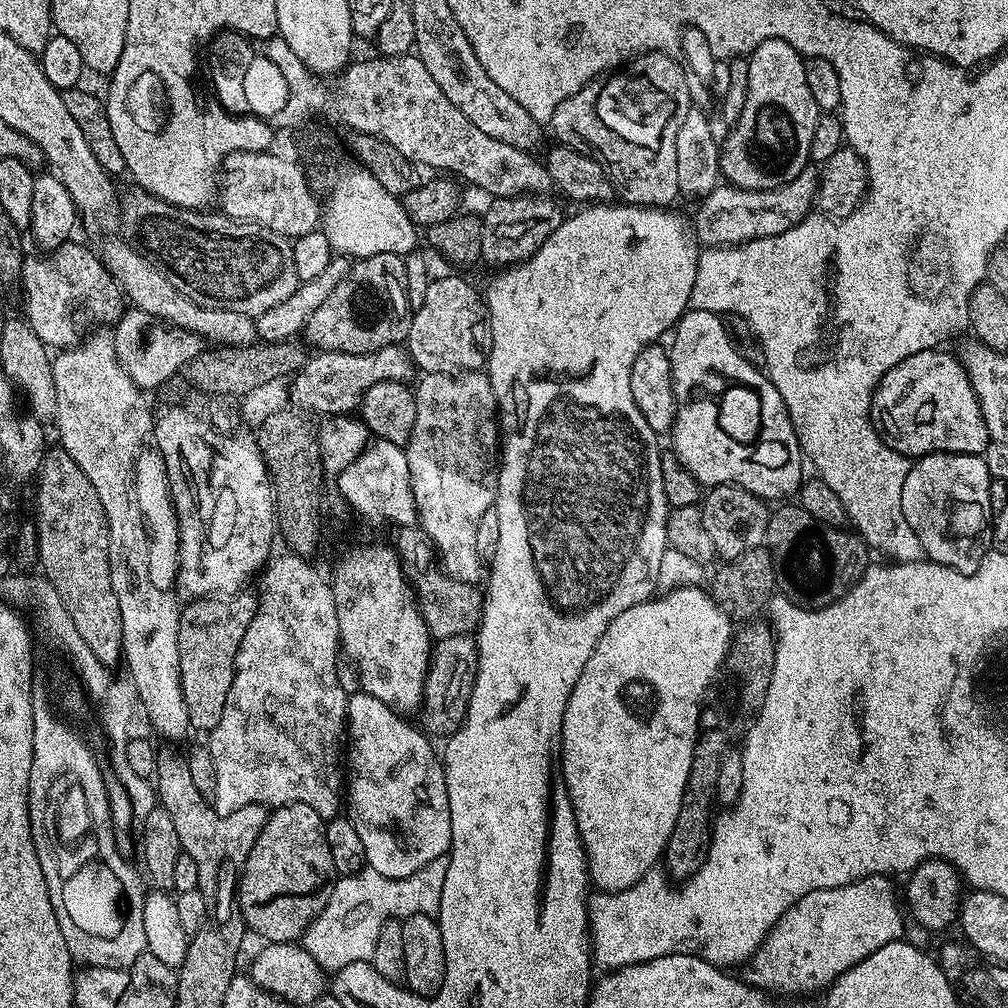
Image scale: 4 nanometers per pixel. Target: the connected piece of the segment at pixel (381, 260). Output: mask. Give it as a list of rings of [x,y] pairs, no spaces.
[[[374,254],[367,256],[364,260],[356,260],[346,274],[346,278],[342,278],[342,282],[334,286],[334,292],[330,294],[330,298],[326,298],[326,302],[322,302],[322,306],[318,306],[314,314],[310,314],[310,318],[304,323],[303,339],[313,349],[346,354],[366,354],[391,344],[403,345],[408,339],[410,319],[408,287],[404,283],[404,259],[405,257],[394,254]]]

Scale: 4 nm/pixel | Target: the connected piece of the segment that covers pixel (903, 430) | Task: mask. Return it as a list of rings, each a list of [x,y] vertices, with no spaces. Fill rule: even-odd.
[[[931,348],[918,354],[910,354],[910,358],[886,370],[872,394],[872,424],[880,433],[884,444],[898,450],[903,456],[919,458],[930,456],[934,452],[960,452],[964,456],[978,456],[988,445],[988,427],[982,418],[974,386],[959,359],[953,353],[951,356],[944,351],[940,348]]]

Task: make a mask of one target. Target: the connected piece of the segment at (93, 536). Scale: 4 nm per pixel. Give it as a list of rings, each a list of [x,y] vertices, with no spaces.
[[[59,446],[50,447],[45,451],[43,460],[40,461],[40,470],[36,484],[36,529],[34,535],[36,538],[35,551],[40,552],[40,568],[39,571],[54,586],[54,590],[58,590],[58,598],[62,602],[64,609],[68,611],[69,618],[74,622],[74,626],[78,630],[78,634],[82,634],[82,642],[86,642],[86,646],[90,646],[90,651],[94,654],[94,658],[98,658],[98,662],[109,666],[119,665],[122,660],[124,643],[122,642],[122,618],[118,610],[118,598],[112,589],[110,582],[110,558],[108,557],[108,523],[106,522],[106,514],[102,510],[102,501],[98,498],[97,491],[94,486],[90,486],[90,478],[86,478],[86,474],[82,474],[82,470],[78,466],[78,462],[74,462],[74,458],[70,458],[70,454],[66,454],[66,450]]]

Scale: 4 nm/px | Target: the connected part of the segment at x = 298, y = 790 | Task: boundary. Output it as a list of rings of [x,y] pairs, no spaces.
[[[295,554],[273,555],[268,563],[264,565],[259,573],[260,592],[256,602],[256,613],[246,626],[246,635],[242,637],[242,646],[238,646],[236,655],[236,673],[230,686],[230,694],[226,694],[226,710],[222,710],[222,719],[218,726],[214,726],[212,732],[207,733],[206,747],[210,754],[214,754],[214,767],[218,769],[218,790],[216,796],[211,800],[212,809],[218,814],[234,814],[234,810],[245,808],[251,804],[263,804],[265,806],[279,806],[281,804],[305,804],[310,806],[327,822],[337,815],[336,812],[342,808],[342,748],[340,743],[346,740],[346,721],[348,718],[349,693],[344,692],[340,685],[340,668],[336,663],[342,660],[342,649],[340,646],[340,631],[338,630],[338,614],[334,610],[334,594],[331,583],[324,580],[316,573],[311,559]]]

